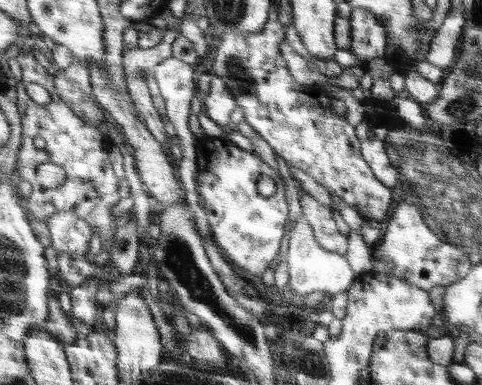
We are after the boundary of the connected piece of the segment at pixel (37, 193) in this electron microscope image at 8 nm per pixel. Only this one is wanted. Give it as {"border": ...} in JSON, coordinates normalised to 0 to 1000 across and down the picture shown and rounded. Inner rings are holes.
{"border":[[[46,127],[35,145],[41,164],[46,205],[35,221],[35,275],[44,299],[44,387],[39,405],[41,449],[54,470],[64,475],[64,504],[54,512],[62,556],[71,556],[87,574],[124,548],[149,545],[166,569],[178,571],[183,584],[203,597],[210,610],[212,647],[218,642],[228,662],[241,579],[232,569],[232,538],[245,527],[245,470],[232,449],[232,429],[224,413],[224,356],[207,345],[193,325],[178,319],[145,275],[137,273],[114,210],[100,195],[100,184],[75,164],[75,153],[60,130]],[[54,216],[79,216],[100,234],[106,247],[104,268],[81,273],[54,239]],[[87,356],[95,366],[95,384],[79,387],[71,379],[71,358]],[[89,423],[114,423],[129,431],[137,465],[124,486],[100,491],[87,486],[73,465],[75,436]]]}

